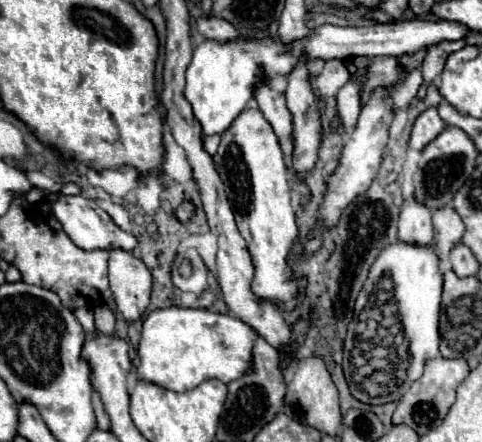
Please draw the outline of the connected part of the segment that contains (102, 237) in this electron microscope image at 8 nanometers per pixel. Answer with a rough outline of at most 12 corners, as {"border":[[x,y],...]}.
{"border":[[48,193],[52,215],[82,249],[126,249],[138,239],[82,195]]}

